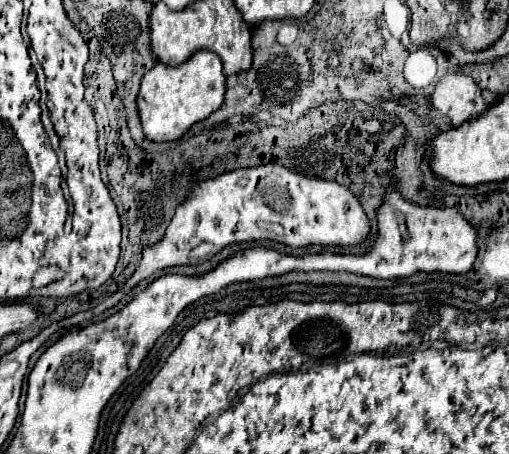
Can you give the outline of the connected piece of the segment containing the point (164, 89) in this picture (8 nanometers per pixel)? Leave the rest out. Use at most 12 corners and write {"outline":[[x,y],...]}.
{"outline":[[217,54],[157,62],[137,96],[145,136],[181,138],[223,104]]}

